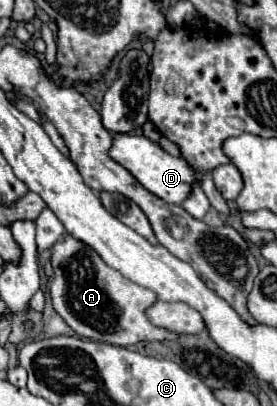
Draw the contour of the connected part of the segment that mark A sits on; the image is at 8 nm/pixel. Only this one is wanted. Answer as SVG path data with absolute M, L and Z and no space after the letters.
M65 236L53 246L51 264L55 272L49 288L53 308L75 330L77 336L113 346L179 340L179 334L159 328L147 318L147 308L157 302L157 294L131 282L115 268L103 264L99 254L91 246L75 240L73 236Z

